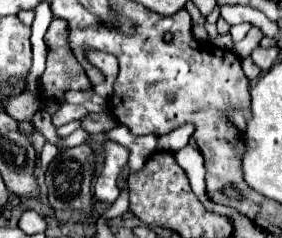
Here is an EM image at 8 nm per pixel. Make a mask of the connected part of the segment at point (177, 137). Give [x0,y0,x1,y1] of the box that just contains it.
[157,124,193,152]

